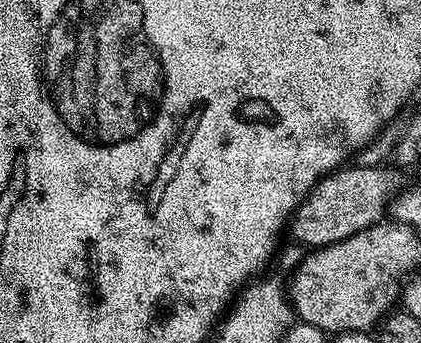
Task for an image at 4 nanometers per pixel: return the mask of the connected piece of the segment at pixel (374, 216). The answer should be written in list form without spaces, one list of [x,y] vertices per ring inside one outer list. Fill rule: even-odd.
[[[350,164],[321,178],[294,211],[288,223],[288,234],[292,236],[290,238],[307,248],[331,246],[383,221],[385,214],[382,213],[385,210],[387,213],[395,194],[404,186],[401,176],[397,174],[399,171],[389,168],[386,164],[372,167]]]

